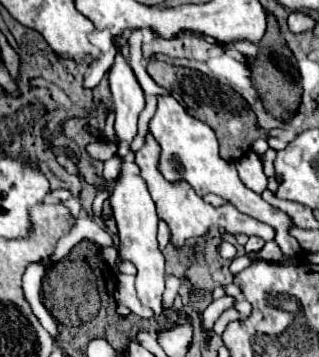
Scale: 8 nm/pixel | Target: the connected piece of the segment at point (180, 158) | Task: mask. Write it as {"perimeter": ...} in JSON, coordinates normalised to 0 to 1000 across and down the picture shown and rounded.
{"perimeter":[[[536,266],[498,272],[498,300],[467,345],[467,367],[505,406],[505,479],[511,490],[524,490],[524,501],[580,501],[618,535],[618,546],[643,552],[649,541],[674,541],[712,569],[730,569],[755,597],[850,630],[862,641],[862,675],[893,714],[928,714],[944,703],[928,667],[906,658],[906,641],[925,636],[912,608],[843,574],[812,541],[793,541],[762,518],[743,490],[737,457],[687,440],[687,401],[668,361],[636,339],[599,328]]]}

